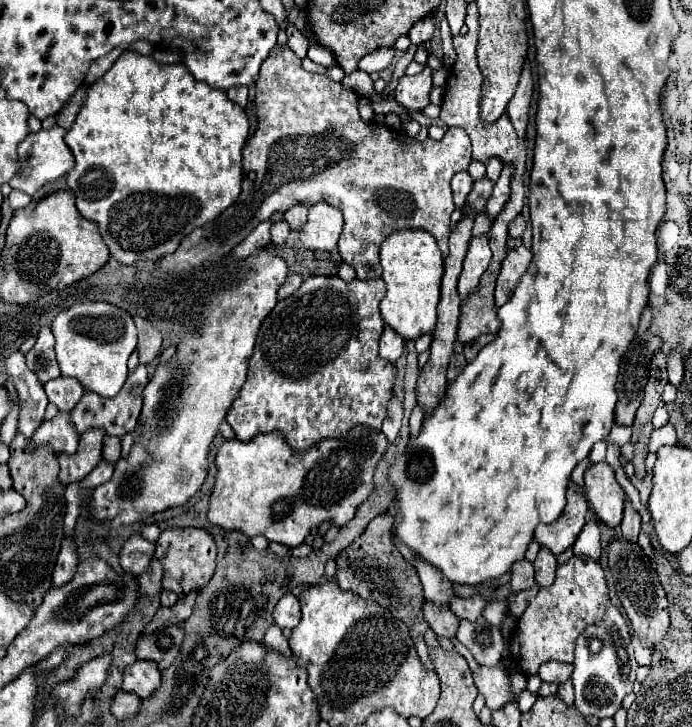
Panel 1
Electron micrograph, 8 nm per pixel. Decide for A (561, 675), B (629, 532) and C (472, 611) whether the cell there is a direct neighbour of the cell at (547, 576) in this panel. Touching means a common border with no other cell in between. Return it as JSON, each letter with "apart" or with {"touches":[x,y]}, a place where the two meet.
{"A":"apart","B":"apart","C":"apart"}

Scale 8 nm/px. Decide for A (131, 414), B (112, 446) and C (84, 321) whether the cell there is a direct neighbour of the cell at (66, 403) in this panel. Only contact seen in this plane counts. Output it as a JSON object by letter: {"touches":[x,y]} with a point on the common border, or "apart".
{"A":{"touches":[78,401]},"B":"apart","C":{"touches":[76,380]}}

